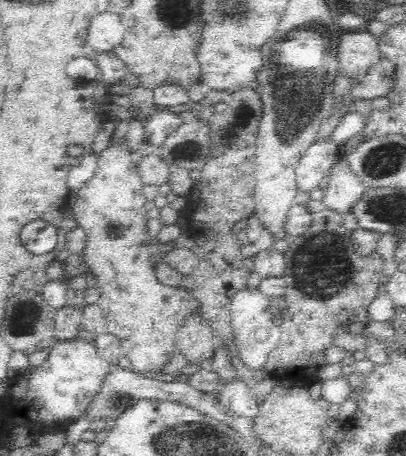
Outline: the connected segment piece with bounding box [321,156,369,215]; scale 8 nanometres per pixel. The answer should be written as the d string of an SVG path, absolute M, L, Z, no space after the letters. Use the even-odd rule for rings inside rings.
M341 156L340 162L329 172L329 179L325 181L325 186L323 186L324 192L321 201L325 209L345 215L351 212L360 199L363 199L369 188L363 182L360 182L356 175L352 174L352 171L346 167L346 163L342 159Z

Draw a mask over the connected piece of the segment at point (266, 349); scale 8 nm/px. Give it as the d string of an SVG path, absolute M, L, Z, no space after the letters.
M245 289L232 298L231 323L233 338L239 350L242 363L251 370L262 371L261 367L267 362L267 357L281 340L281 329L276 318L266 309L270 300L257 289Z

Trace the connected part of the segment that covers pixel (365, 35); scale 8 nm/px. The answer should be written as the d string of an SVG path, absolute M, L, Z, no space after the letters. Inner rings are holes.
M369 31L340 35L336 60L341 71L353 81L363 77L382 58L379 37Z

